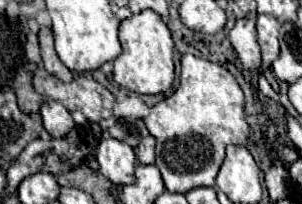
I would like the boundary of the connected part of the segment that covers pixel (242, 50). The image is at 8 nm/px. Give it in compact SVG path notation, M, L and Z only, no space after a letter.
M248 18L236 20L232 32L230 32L230 42L238 54L238 60L244 70L248 72L262 72L262 52L256 40L256 26Z

